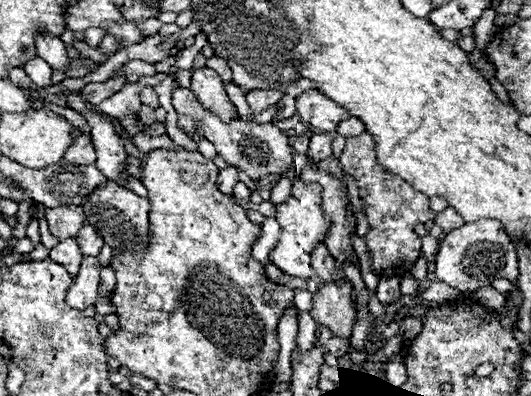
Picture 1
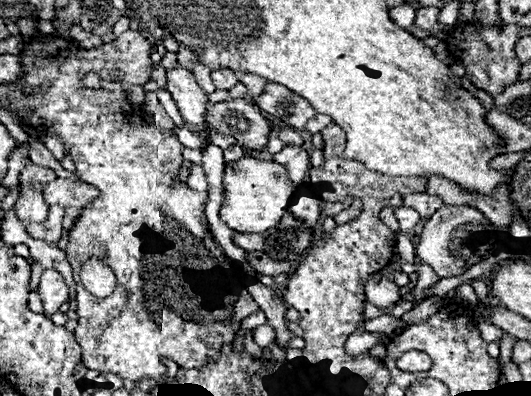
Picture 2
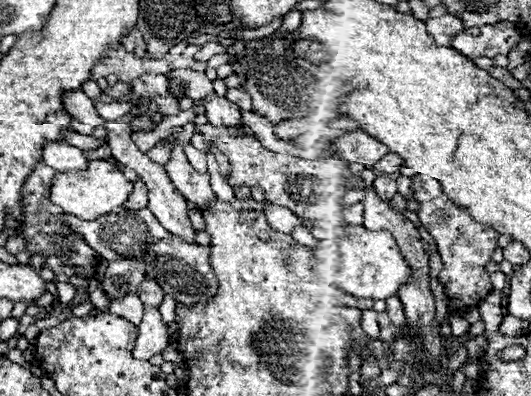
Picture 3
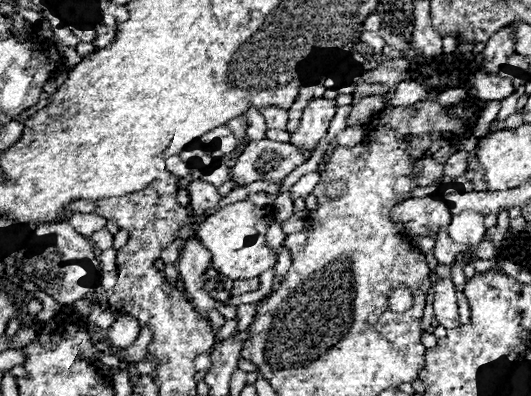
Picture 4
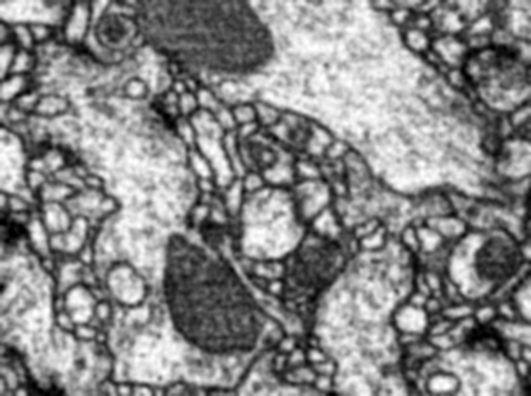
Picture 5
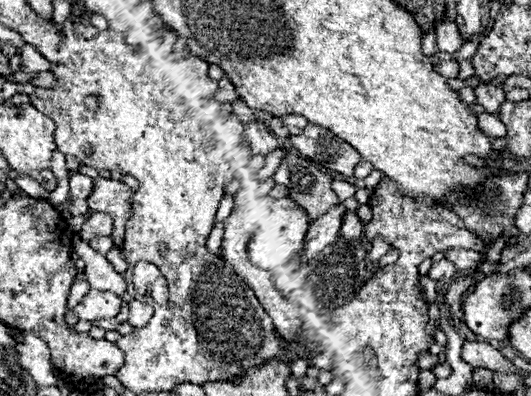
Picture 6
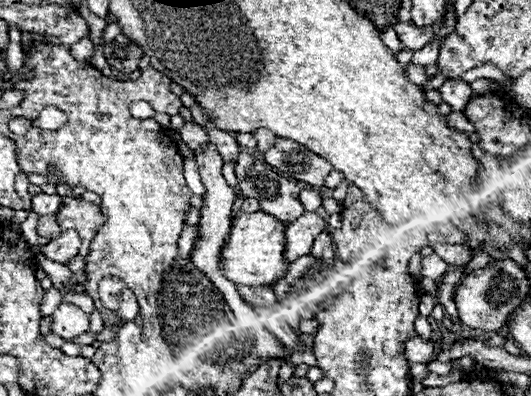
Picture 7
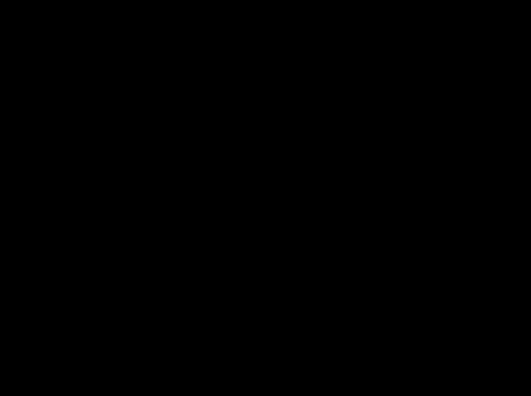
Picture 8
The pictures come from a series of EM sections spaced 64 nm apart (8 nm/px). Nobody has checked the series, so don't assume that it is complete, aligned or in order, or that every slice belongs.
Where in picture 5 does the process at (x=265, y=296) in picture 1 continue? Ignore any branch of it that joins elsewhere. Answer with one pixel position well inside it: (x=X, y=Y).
(x=199, y=327)

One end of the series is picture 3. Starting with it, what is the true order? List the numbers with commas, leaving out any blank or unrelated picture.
3, 1, 4, 2, 5, 7, 6

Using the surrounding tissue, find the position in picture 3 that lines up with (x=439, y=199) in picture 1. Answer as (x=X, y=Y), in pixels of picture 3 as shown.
(x=505, y=234)

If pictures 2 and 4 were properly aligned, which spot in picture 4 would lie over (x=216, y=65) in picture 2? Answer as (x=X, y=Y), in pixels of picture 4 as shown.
(x=282, y=107)

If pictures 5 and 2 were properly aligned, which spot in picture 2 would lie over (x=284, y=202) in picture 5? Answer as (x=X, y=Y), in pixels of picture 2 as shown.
(x=261, y=173)

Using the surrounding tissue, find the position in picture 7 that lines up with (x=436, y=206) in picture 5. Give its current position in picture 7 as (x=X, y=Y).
(x=445, y=232)

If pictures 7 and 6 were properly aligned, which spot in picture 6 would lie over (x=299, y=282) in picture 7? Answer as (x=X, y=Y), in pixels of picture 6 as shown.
(x=323, y=269)

